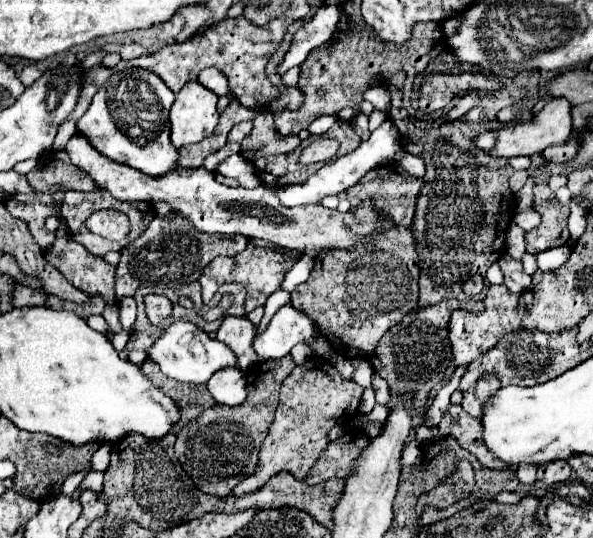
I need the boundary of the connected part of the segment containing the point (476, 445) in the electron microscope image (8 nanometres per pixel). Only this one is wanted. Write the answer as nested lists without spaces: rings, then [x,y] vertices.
[[[450,405],[448,407],[448,413],[452,415],[452,427],[450,427],[450,435],[460,443],[462,449],[470,451],[472,455],[478,457],[478,461],[488,467],[488,469],[506,469],[506,463],[502,461],[494,461],[494,457],[490,455],[490,451],[484,447],[482,439],[480,439],[480,433],[482,433],[482,427],[480,427],[480,421],[470,417],[468,413],[464,413],[464,409],[460,405]]]

